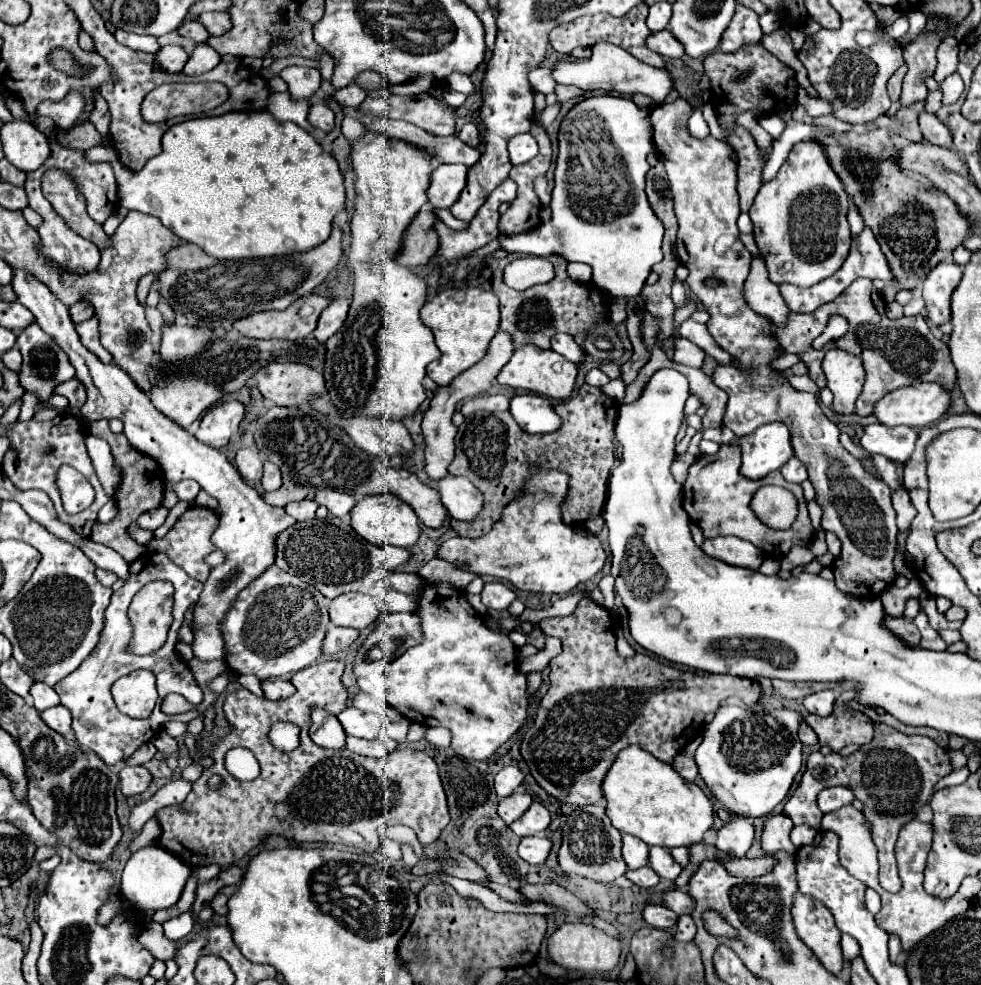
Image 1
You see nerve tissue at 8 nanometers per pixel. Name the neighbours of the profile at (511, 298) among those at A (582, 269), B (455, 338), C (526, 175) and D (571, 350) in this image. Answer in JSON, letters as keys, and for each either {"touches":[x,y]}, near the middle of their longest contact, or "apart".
{"A":{"touches":[572,278]},"B":{"touches":[498,305]},"C":"apart","D":{"touches":[559,332]}}

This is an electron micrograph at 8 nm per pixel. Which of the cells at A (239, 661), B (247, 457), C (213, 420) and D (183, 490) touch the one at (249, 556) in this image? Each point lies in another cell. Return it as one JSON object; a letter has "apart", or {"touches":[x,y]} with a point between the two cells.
{"A":{"touches":[231,607]},"B":{"touches":[241,475]},"C":{"touches":[207,444]},"D":{"touches":[184,480]}}

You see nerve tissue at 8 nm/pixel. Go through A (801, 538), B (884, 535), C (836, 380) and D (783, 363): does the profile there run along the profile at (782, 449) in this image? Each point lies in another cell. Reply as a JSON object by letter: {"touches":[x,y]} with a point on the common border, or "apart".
{"A":{"touches":[750,478]},"B":{"touches":[772,422]},"C":"apart","D":"apart"}

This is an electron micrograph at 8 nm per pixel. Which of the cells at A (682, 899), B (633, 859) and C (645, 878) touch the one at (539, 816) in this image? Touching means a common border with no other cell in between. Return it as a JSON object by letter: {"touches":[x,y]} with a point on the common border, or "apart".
{"A":"apart","B":"apart","C":"apart"}

